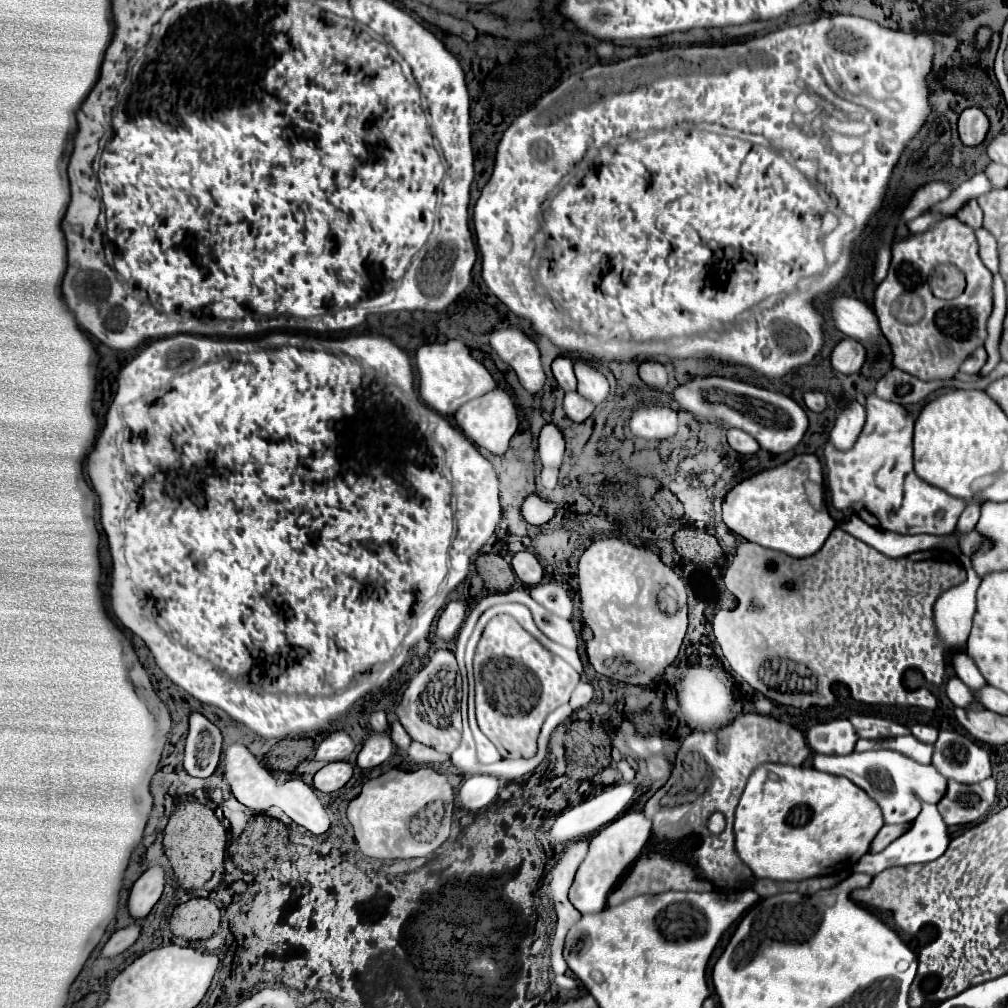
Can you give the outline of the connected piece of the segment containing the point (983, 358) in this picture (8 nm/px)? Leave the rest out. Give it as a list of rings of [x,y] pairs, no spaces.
[[[977,348],[963,364],[961,364],[961,372],[965,372],[965,374],[977,374],[981,368],[983,368],[983,364],[987,362],[987,352],[985,352],[985,348]]]

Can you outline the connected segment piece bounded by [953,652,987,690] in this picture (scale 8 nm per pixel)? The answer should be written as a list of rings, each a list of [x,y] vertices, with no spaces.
[[[959,652],[955,658],[953,658],[953,668],[955,668],[955,674],[971,688],[971,690],[979,690],[983,688],[987,682],[983,678],[983,674],[979,672],[977,664],[973,662],[971,656],[967,656],[967,652]]]

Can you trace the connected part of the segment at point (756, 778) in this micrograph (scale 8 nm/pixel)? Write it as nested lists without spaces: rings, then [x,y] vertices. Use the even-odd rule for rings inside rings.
[[[761,764],[751,774],[735,812],[741,860],[757,878],[805,880],[851,870],[881,830],[879,806],[841,776],[807,766]]]

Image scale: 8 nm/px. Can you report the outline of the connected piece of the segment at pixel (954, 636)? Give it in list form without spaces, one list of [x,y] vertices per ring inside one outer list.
[[[963,556],[963,566],[967,570],[967,580],[957,588],[945,590],[937,598],[935,606],[935,626],[941,640],[945,642],[945,654],[955,654],[971,632],[971,620],[975,614],[975,592],[979,588],[979,578],[971,566],[971,560]]]

